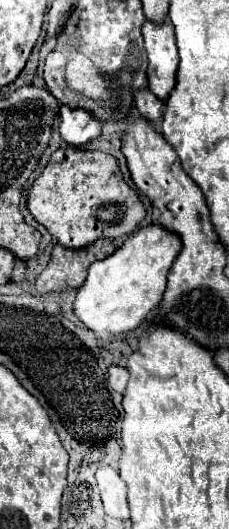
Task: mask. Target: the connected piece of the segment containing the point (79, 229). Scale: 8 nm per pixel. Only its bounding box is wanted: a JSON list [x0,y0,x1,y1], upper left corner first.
[27,147,145,249]

